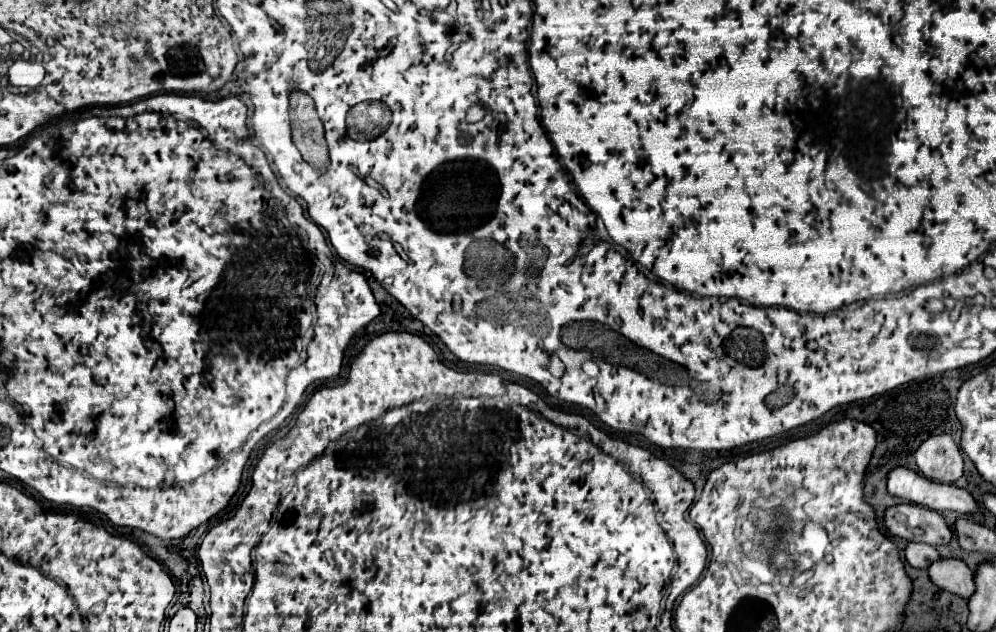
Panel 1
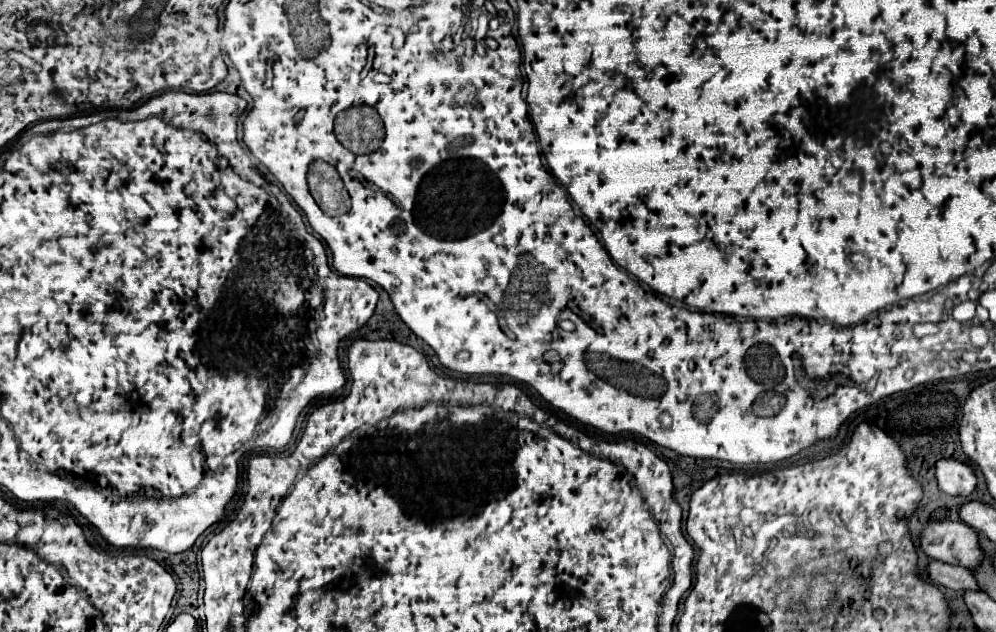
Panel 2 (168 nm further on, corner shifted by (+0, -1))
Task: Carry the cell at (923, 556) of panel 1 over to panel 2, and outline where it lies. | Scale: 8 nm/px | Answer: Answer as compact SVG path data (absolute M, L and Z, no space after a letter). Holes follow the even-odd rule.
M932 559L926 565L926 573L928 573L930 581L934 581L934 583L938 583L942 587L948 587L948 589L956 589L956 591L978 589L976 579L972 577L972 573L966 567L960 567L960 565L956 567L956 565Z

